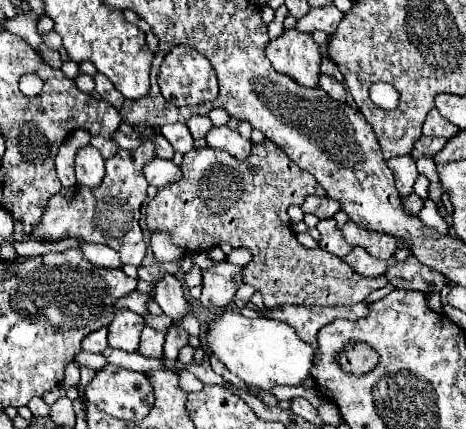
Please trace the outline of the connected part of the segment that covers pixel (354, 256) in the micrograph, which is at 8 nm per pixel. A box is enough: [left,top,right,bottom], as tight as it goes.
[343,246,395,276]

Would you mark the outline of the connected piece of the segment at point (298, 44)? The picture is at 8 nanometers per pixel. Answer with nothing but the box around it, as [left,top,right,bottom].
[267,30,321,88]

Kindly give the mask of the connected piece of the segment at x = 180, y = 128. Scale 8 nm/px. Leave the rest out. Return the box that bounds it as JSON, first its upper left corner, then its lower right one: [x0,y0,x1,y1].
[161,124,193,154]

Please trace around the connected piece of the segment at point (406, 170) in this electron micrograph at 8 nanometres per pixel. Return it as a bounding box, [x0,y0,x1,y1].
[387,154,419,198]

